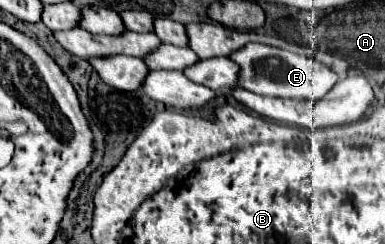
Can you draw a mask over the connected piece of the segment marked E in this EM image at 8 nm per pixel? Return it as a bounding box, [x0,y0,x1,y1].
[230,43,338,101]

